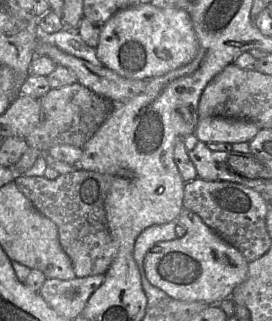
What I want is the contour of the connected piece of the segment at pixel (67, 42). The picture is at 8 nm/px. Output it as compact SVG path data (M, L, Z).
M37 25L37 40L52 44L62 51L71 54L77 58L86 60L95 66L101 66L102 63L97 57L96 48L88 46L77 30L65 28L57 33L47 34L41 31Z

